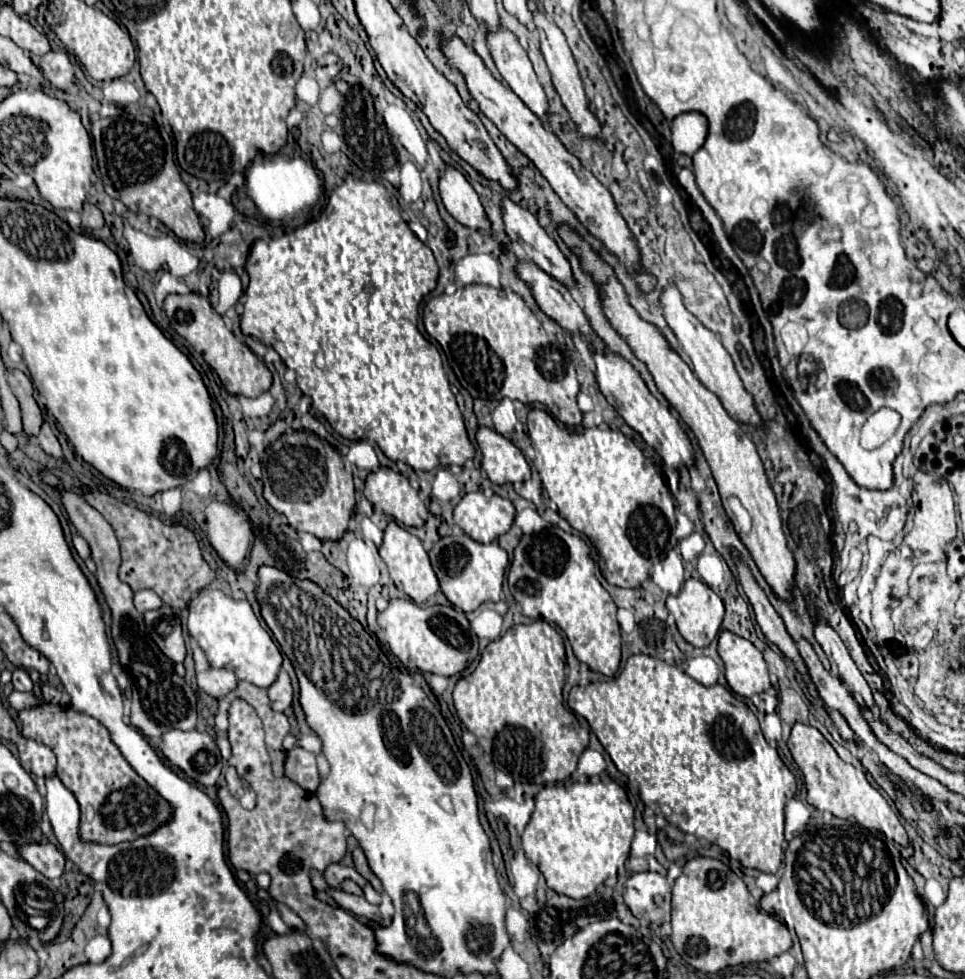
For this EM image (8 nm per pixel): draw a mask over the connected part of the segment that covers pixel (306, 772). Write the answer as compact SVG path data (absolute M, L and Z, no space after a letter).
M295 746L293 750L289 750L287 760L285 760L285 776L293 780L295 784L299 784L301 788L315 792L321 782L319 772L317 772L315 754L303 750L301 746Z

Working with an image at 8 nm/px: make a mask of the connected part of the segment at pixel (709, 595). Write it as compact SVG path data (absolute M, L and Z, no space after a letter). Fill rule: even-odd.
M697 578L685 580L683 590L677 596L669 596L667 598L667 610L675 618L681 636L689 644L693 644L697 648L705 648L705 646L709 646L717 638L719 626L721 626L723 614L725 614L725 608L723 608L721 598L705 582L701 582Z

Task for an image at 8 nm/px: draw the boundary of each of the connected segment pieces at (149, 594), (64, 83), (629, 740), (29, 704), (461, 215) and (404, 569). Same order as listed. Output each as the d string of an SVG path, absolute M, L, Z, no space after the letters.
M141 590L135 594L135 608L139 612L147 612L147 610L155 610L159 608L163 602L161 598L153 592L153 590Z
M47 52L45 56L31 56L33 64L41 70L45 80L59 88L67 90L75 84L75 74L73 74L73 64L69 62L69 56L65 52Z
M635 654L613 680L573 686L567 704L589 722L617 770L637 786L645 806L651 806L655 814L663 814L667 822L683 832L721 846L745 868L757 868L767 874L777 872L785 844L784 808L787 800L795 796L797 784L777 749L765 742L759 720L745 702L737 700L721 684L707 688L677 666Z
M13 690L13 692L7 696L7 700L9 700L11 708L15 708L15 710L33 708L35 704L39 704L39 702L41 702L41 700L37 700L31 692L17 692L17 690Z
M445 164L445 168L439 172L439 194L447 212L463 226L475 230L491 228L477 192L467 182L467 178L451 164Z
M391 520L385 528L385 538L383 538L383 544L379 546L379 554L385 560L395 586L401 592L405 592L407 596L411 596L417 604L423 604L425 600L429 600L439 590L437 576L429 564L429 556L423 548L421 540L417 536L413 536L411 532L407 532L405 528L401 528L395 520Z

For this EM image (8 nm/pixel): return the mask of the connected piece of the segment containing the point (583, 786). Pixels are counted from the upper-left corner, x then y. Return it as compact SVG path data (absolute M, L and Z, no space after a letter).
M605 776L597 783L588 781L546 785L535 796L535 810L521 836L523 850L525 850L525 856L533 864L537 864L539 870L543 872L547 886L553 888L557 894L565 894L575 900L587 898L607 878L617 876L619 866L623 866L625 860L629 858L629 846L635 832L633 806L625 790L614 781L608 780L611 780L609 776Z

